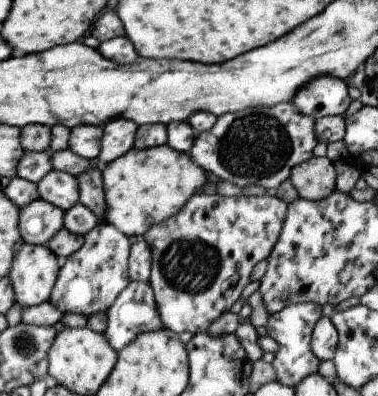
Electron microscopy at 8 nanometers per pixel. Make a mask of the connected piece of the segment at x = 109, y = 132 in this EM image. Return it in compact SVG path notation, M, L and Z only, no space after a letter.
M117 118L108 121L104 126L100 139L99 153L96 164L104 168L115 158L126 154L133 147L137 124L130 119Z

